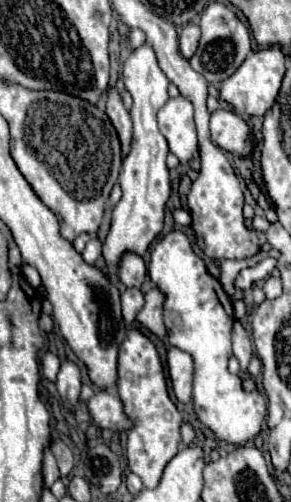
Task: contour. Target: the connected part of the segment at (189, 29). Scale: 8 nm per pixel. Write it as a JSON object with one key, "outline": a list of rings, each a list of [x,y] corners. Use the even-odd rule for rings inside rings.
{"outline":[[[186,25],[180,35],[178,35],[178,43],[180,43],[180,51],[186,59],[190,59],[198,47],[198,41],[200,41],[200,29],[198,25]]]}

